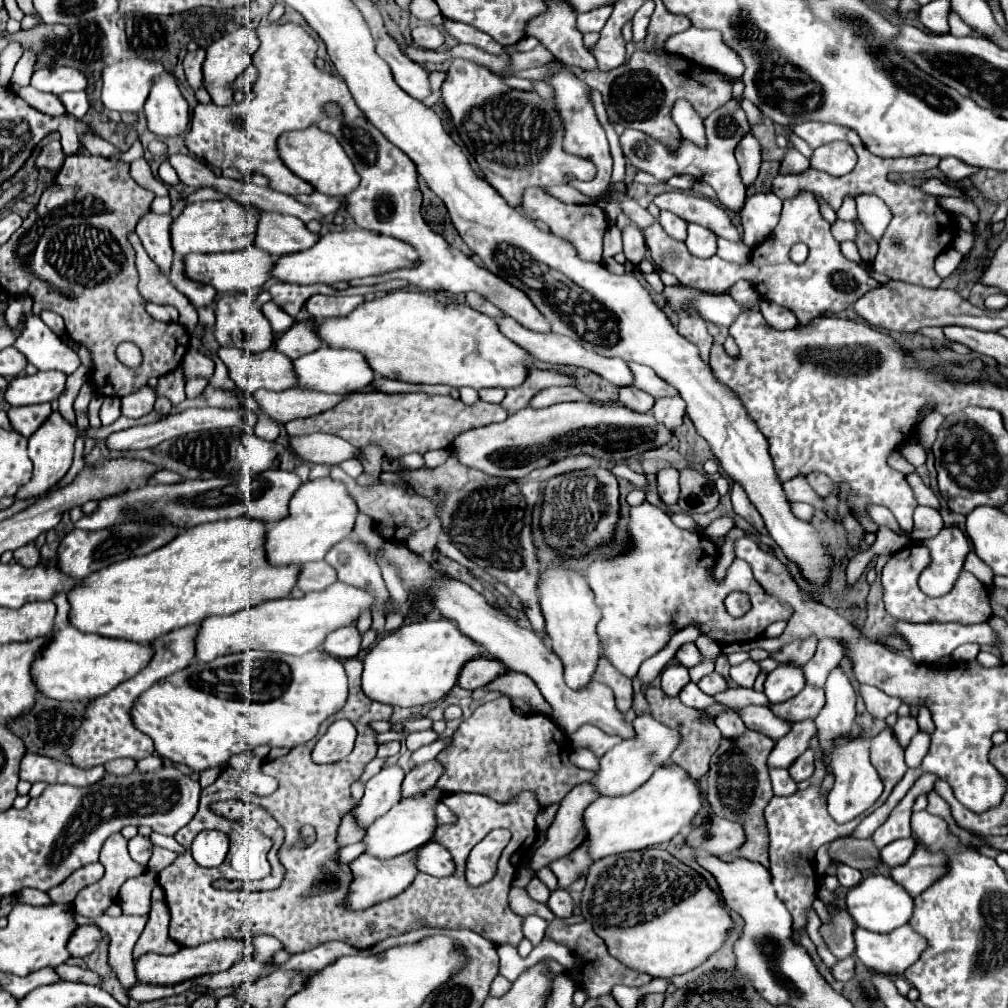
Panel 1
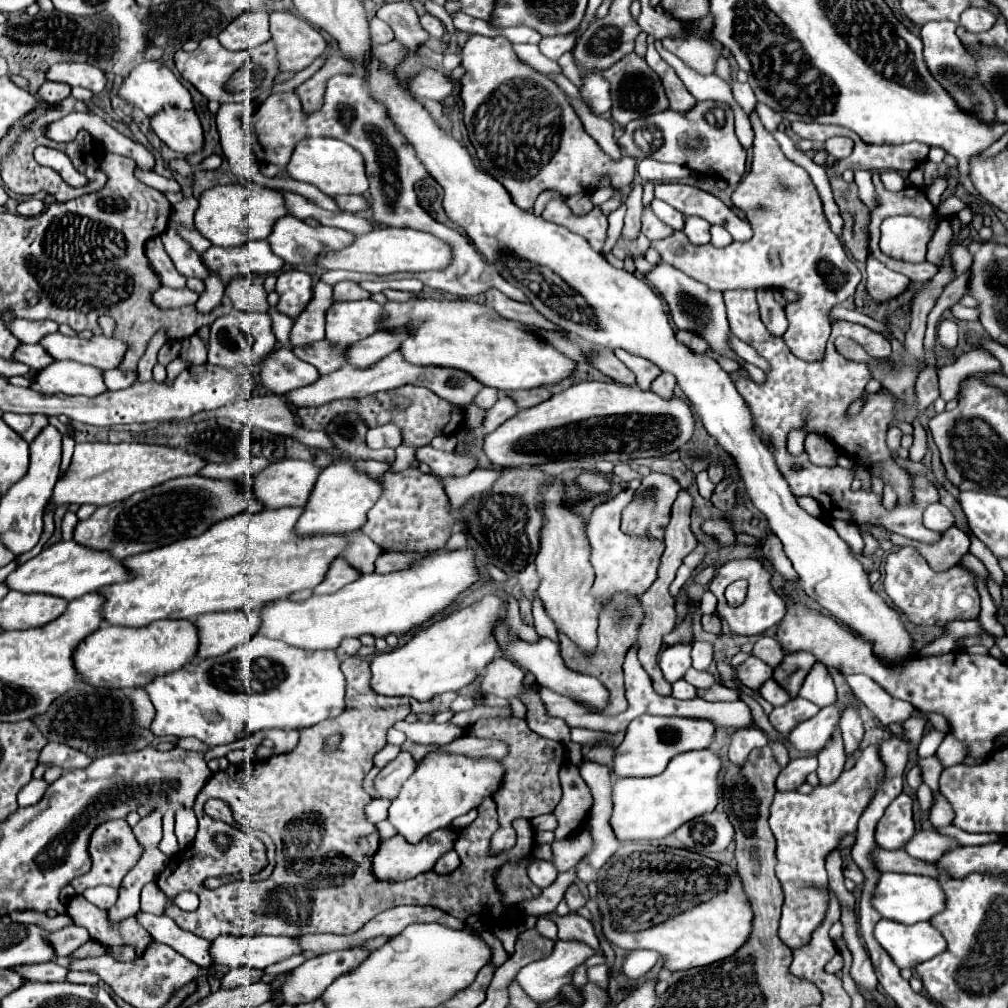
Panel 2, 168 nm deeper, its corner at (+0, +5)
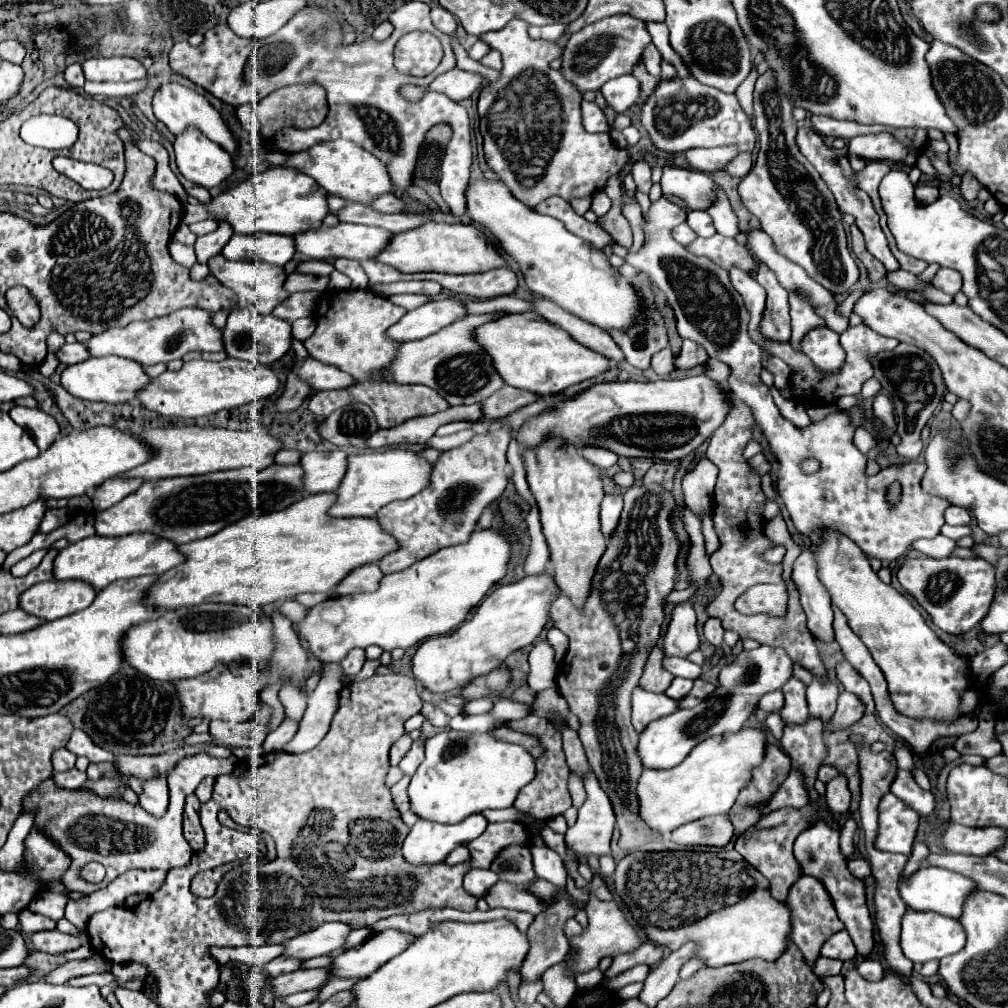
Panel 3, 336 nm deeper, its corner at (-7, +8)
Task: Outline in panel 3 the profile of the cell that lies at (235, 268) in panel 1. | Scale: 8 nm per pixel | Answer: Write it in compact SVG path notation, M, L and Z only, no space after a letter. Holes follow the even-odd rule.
M268 232L234 234L222 250L228 260L260 260L276 266L284 266L288 260L292 260L294 252L296 248L292 236Z

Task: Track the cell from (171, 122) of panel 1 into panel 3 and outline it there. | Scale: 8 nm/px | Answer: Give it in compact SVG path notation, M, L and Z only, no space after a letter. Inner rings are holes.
M184 132L184 136L178 136L174 152L180 174L206 190L222 184L234 172L228 152L198 132Z

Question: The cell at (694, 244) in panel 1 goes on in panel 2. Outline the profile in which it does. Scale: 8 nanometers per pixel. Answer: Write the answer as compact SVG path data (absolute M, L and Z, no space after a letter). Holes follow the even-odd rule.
M687 217L683 231L685 231L685 235L689 237L691 243L695 243L695 245L705 245L705 243L709 243L709 239L711 239L709 227L711 227L711 225L709 225L705 219L701 219L701 217Z

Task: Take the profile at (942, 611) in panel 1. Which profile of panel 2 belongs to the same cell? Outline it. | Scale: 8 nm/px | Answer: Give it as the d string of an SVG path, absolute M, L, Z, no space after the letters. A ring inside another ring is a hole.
M899 547L889 553L885 561L885 593L895 607L915 625L939 625L949 619L977 619L979 617L979 591L975 587L975 575L963 565L955 565L943 573L929 569L927 561L915 547Z

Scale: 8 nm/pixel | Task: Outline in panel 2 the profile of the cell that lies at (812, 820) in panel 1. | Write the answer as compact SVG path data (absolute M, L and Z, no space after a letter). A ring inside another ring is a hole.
M869 745L861 751L859 761L849 769L843 771L841 777L829 785L817 785L809 795L801 795L797 791L777 791L775 799L771 803L771 817L769 825L771 831L777 839L777 867L775 873L781 881L783 893L785 893L785 903L783 903L783 917L779 923L779 939L789 947L789 949L801 949L811 941L813 931L823 923L825 911L829 907L829 887L827 887L827 871L825 871L825 855L831 853L837 847L837 839L845 833L855 833L857 831L857 821L871 803L873 795L885 781L887 767L881 761L879 755L879 745Z

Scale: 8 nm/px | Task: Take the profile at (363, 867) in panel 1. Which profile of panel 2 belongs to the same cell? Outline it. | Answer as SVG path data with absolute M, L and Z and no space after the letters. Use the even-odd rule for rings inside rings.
M439 829L429 833L425 839L421 839L419 843L407 843L405 839L401 839L401 835L395 835L387 841L381 841L379 849L373 855L373 873L377 879L385 879L385 881L407 881L413 879L421 873L427 873L433 869L435 861L439 859L439 855L443 855L445 851L453 849L453 839L455 833L453 829Z

